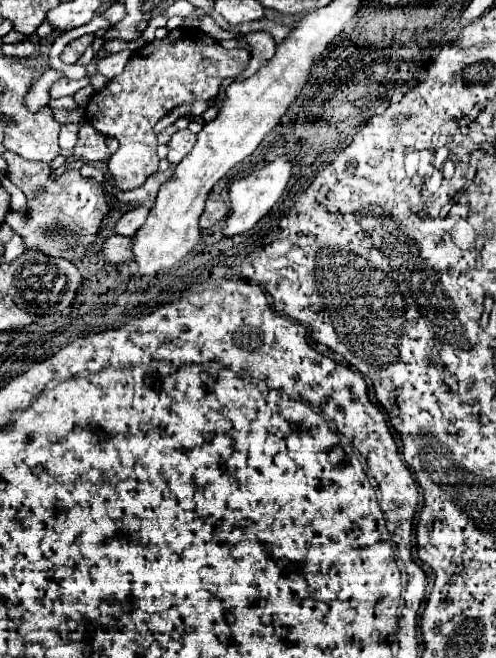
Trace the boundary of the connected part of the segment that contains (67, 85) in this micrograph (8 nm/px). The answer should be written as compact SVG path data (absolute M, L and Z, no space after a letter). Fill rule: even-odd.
M60 77L54 85L52 85L52 89L50 89L50 95L54 97L54 99L58 99L58 97L64 97L64 95L74 95L80 87L84 87L88 81L84 79L84 81L70 81L70 79L66 79L66 77Z

